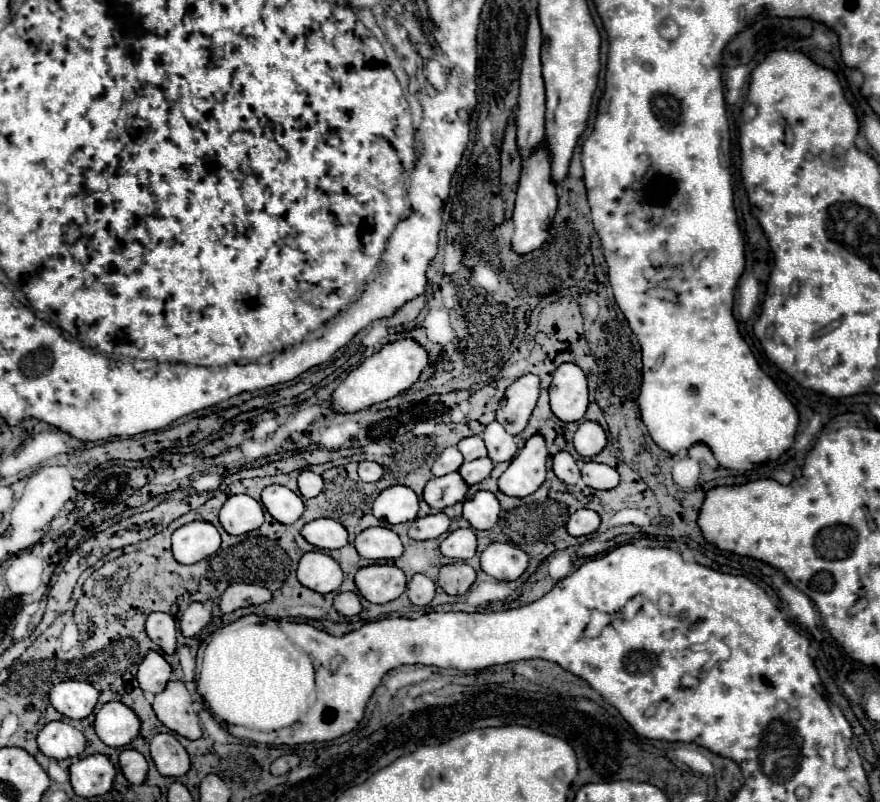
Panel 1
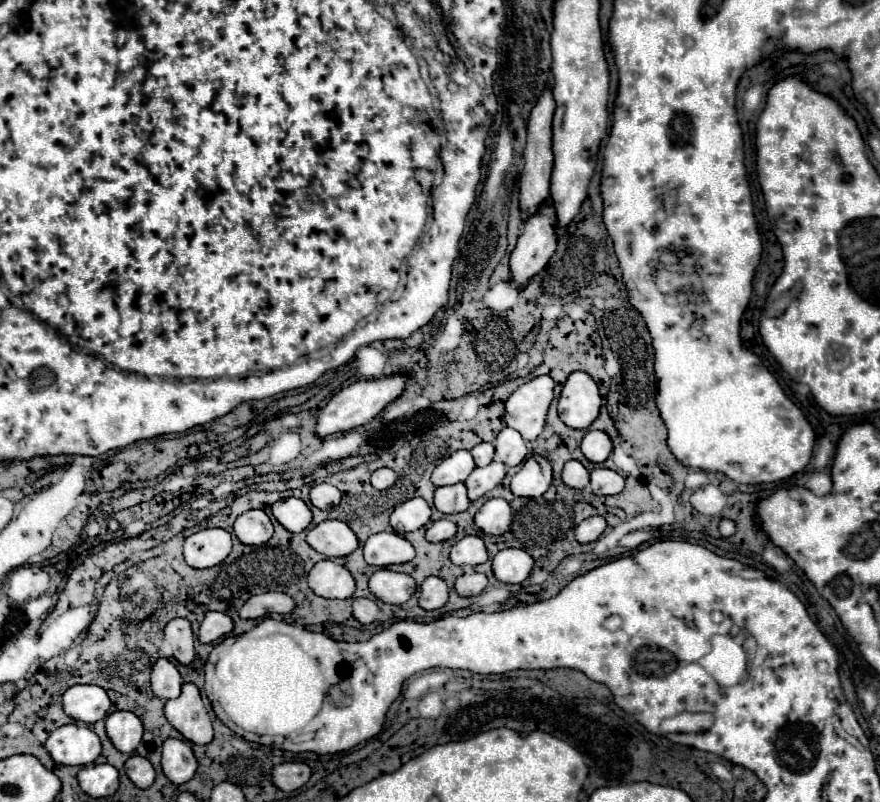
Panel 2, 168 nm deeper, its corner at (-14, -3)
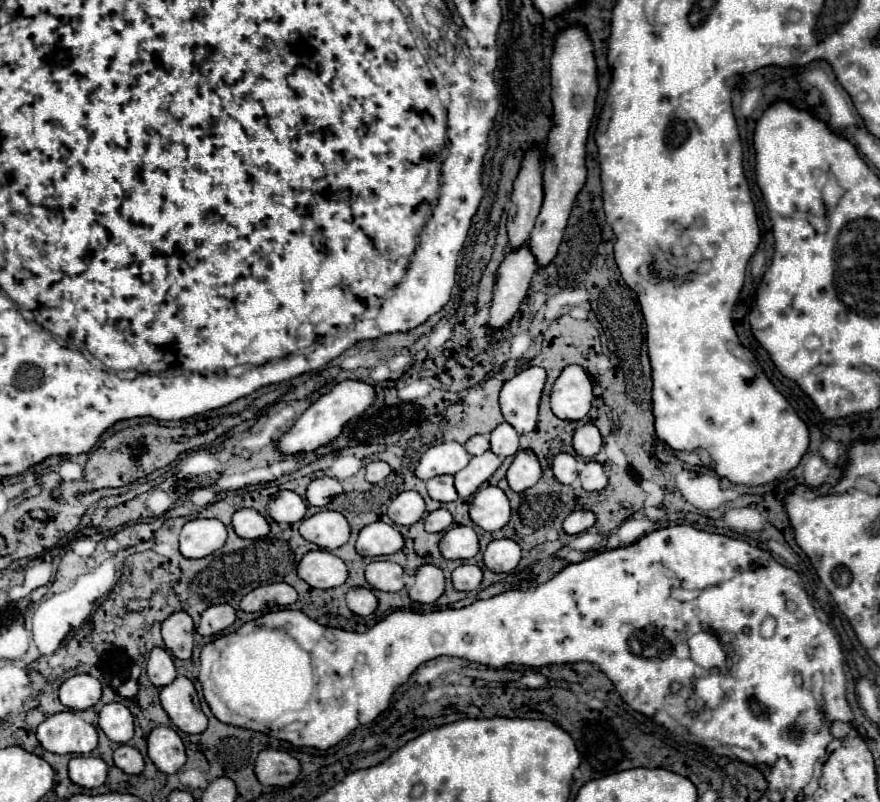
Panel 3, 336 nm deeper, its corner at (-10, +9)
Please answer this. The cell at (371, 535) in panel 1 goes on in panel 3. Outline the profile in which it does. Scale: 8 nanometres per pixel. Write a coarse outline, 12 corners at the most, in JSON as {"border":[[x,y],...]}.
{"border":[[382,521],[366,525],[356,541],[362,557],[392,555],[402,535]]}

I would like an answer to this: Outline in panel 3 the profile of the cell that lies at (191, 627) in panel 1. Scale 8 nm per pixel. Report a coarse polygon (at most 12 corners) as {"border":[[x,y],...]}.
{"border":[[226,603],[202,613],[198,633],[204,637],[226,631],[236,611]]}

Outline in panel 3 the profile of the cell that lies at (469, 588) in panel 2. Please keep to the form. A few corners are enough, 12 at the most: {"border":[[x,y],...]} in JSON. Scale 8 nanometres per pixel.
{"border":[[460,565],[452,573],[456,591],[474,591],[482,569]]}

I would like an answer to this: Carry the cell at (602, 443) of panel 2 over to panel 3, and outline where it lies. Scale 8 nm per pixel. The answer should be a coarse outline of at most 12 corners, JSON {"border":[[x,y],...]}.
{"border":[[580,425],[574,431],[574,451],[584,459],[602,447],[598,427]]}

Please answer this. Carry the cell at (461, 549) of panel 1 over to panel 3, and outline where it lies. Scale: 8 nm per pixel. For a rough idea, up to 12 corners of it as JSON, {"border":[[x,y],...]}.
{"border":[[454,527],[440,539],[444,559],[470,559],[478,537]]}

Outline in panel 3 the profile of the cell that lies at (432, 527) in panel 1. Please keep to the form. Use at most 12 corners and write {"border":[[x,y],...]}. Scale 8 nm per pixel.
{"border":[[446,509],[428,513],[426,531],[440,533],[452,525]]}

